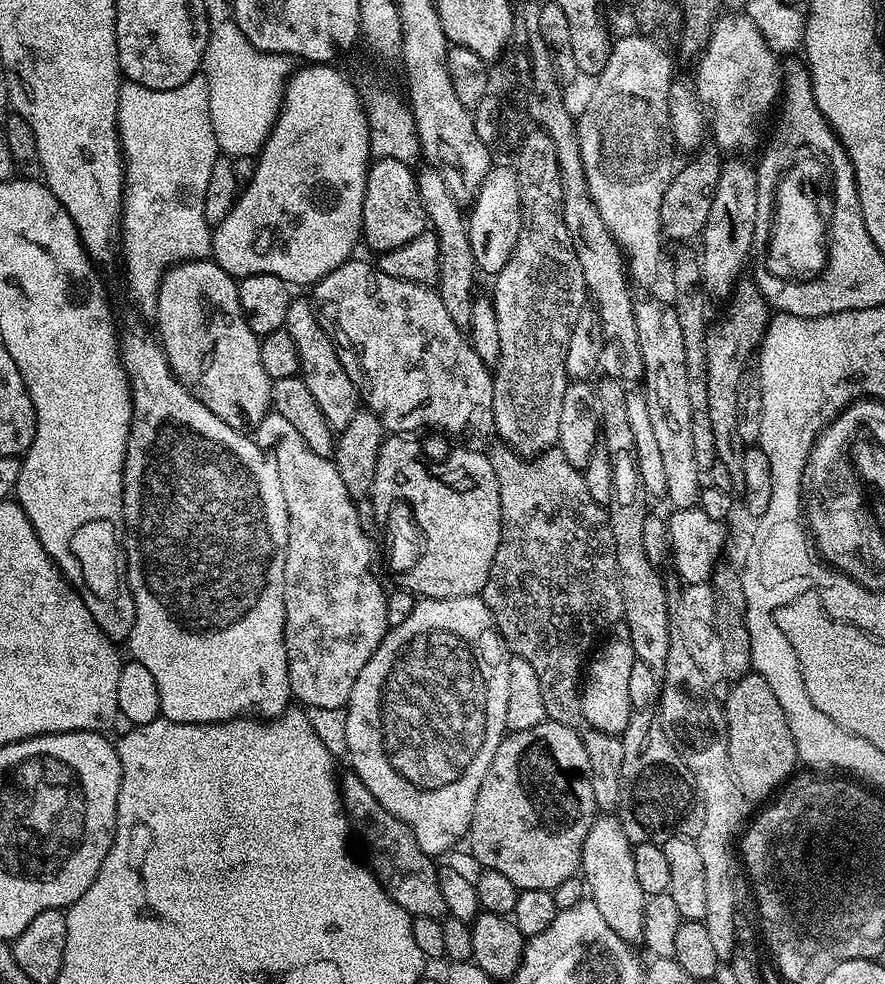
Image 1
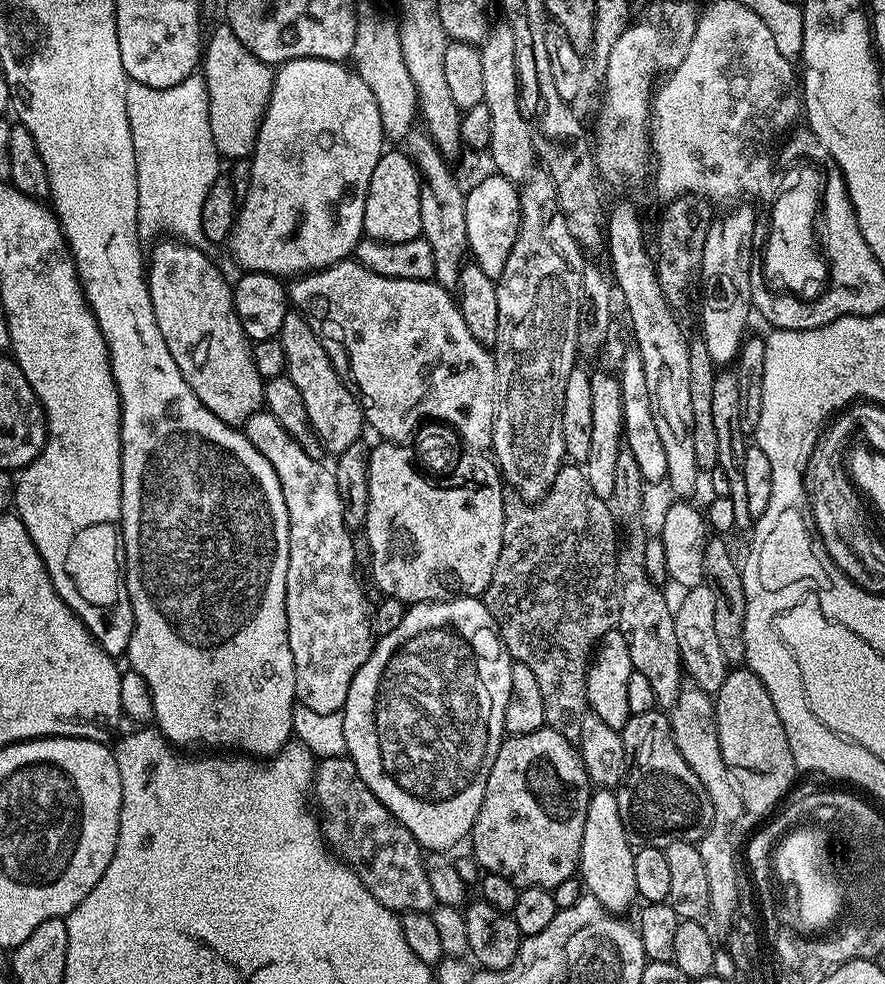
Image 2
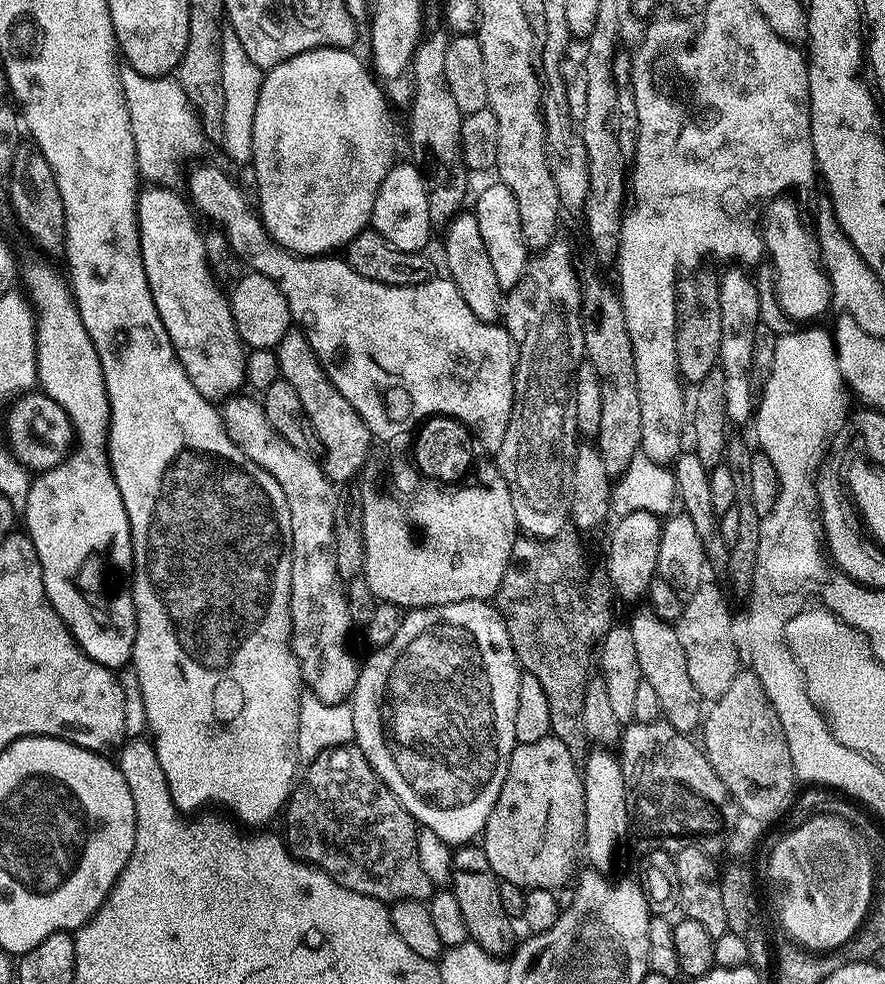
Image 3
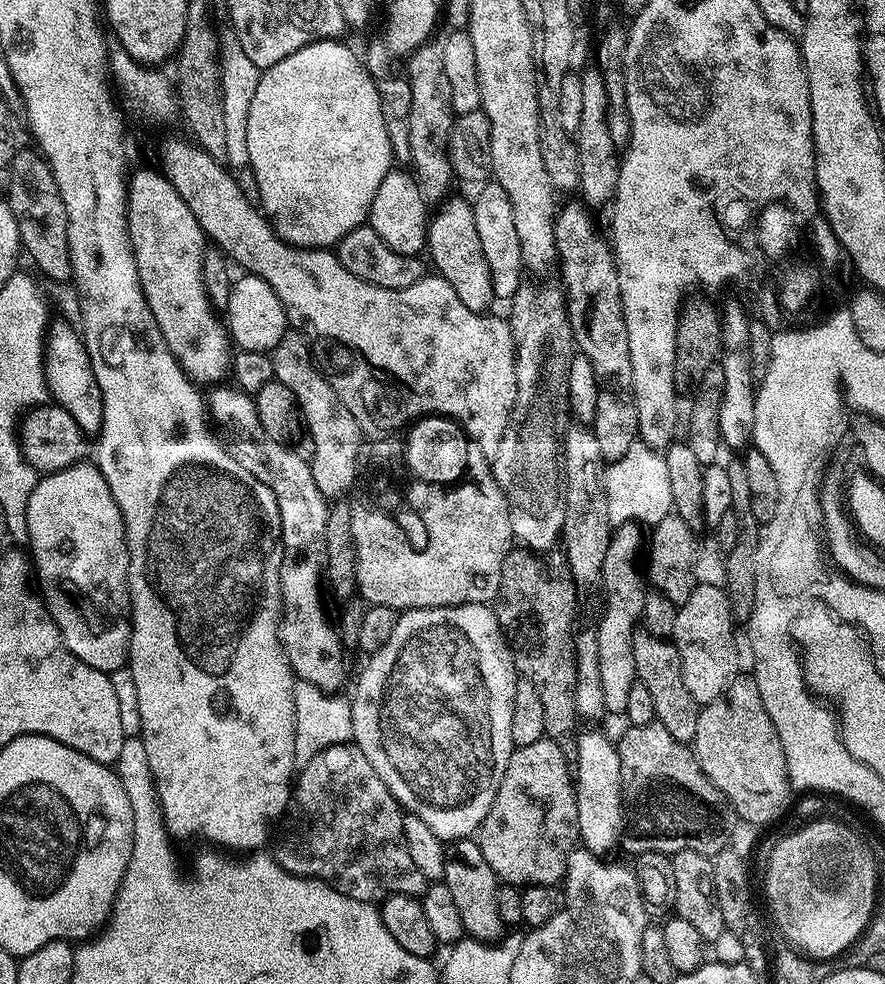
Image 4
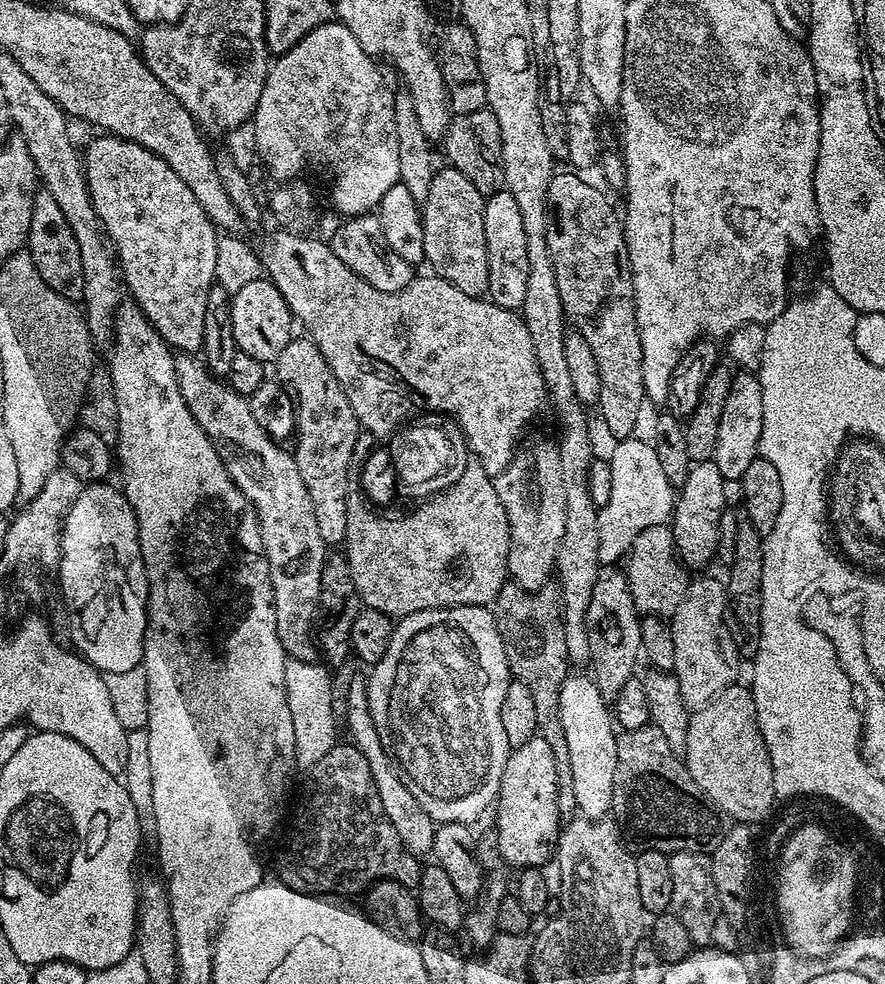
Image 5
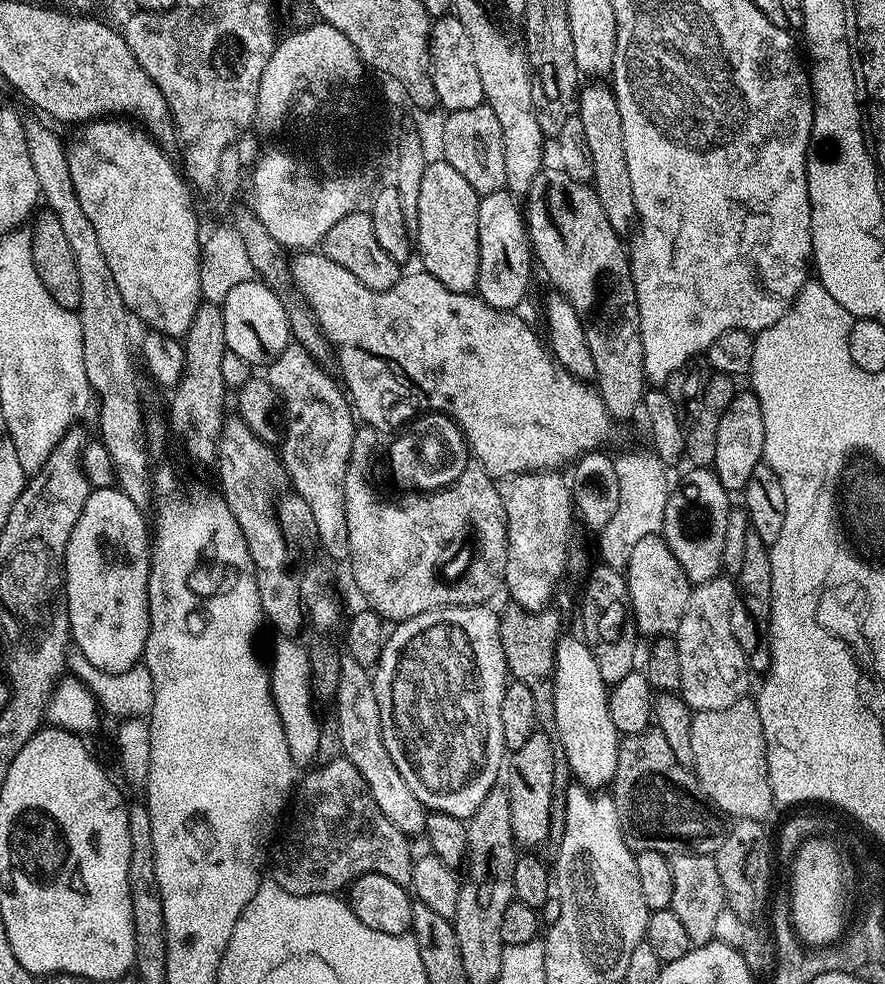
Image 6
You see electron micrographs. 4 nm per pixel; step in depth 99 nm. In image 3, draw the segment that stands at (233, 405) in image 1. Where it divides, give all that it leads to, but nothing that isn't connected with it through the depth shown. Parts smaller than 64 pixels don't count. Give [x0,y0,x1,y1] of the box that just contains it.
[136,186,246,402]

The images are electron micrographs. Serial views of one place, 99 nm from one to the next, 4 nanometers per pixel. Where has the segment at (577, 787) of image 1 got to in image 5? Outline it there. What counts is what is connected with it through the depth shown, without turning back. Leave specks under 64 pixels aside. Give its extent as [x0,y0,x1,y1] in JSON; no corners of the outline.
[494,735,562,870]

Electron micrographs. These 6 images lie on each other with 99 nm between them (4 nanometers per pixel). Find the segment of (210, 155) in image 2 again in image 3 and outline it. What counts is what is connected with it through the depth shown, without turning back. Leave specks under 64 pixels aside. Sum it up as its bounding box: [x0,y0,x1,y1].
[120,66,206,186]

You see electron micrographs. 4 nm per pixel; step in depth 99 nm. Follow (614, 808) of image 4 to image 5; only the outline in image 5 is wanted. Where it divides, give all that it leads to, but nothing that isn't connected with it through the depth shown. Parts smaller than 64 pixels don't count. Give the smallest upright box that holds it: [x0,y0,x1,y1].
[560,675,618,820]

